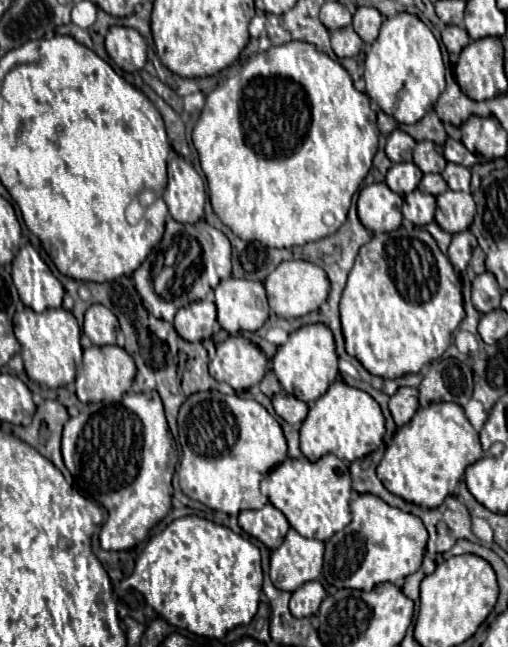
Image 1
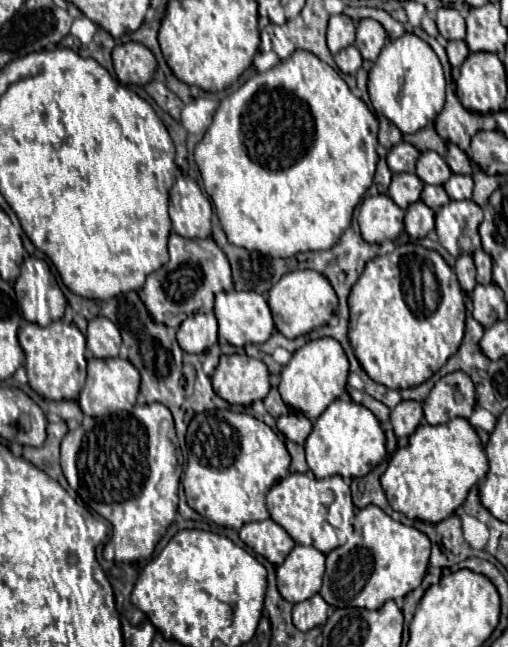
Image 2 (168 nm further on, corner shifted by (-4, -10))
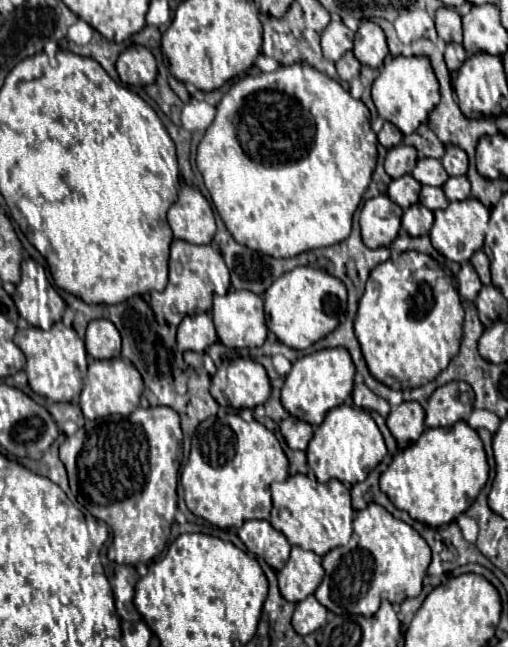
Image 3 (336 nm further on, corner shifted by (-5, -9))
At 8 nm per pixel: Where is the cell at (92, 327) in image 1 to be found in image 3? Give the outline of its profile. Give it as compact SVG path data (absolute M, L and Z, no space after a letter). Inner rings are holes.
M95 319L87 325L87 353L95 359L113 359L121 355L121 337L109 319Z

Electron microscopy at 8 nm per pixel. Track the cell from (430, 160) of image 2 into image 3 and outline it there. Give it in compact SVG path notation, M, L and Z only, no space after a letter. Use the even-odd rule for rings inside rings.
M423 157L417 161L417 167L413 169L411 173L419 183L423 185L435 185L435 187L441 187L449 175L447 171L443 169L441 161L439 159L431 159L431 157Z

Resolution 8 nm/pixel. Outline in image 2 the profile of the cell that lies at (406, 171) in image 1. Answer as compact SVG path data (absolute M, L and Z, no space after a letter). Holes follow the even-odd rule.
M394 174L388 194L402 210L406 210L412 202L416 202L420 198L422 186L424 184L416 174Z

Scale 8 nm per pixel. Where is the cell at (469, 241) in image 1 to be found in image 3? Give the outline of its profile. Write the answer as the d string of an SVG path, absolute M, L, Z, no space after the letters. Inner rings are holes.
M461 263L461 269L457 273L457 289L459 289L459 295L463 299L469 299L473 301L473 297L477 297L479 289L481 289L481 281L475 273L475 269L471 267L471 263Z

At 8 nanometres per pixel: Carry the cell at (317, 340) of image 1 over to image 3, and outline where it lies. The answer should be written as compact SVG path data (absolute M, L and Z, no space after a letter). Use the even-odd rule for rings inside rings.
M321 349L311 355L303 355L293 363L291 373L285 377L285 385L281 389L283 407L297 419L309 421L311 425L319 425L325 413L337 405L341 405L353 391L353 375L355 365L345 353L345 349Z

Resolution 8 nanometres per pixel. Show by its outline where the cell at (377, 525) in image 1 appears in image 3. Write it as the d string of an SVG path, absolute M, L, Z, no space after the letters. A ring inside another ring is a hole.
M369 503L367 509L357 511L353 521L353 537L345 547L331 549L323 557L323 569L325 577L315 591L315 597L333 613L353 613L353 615L365 615L371 617L379 605L381 599L387 597L391 603L401 603L405 597L417 597L421 593L421 583L427 573L427 567L431 563L431 549L425 543L425 539L407 523L395 519L389 511L385 511L377 503Z

